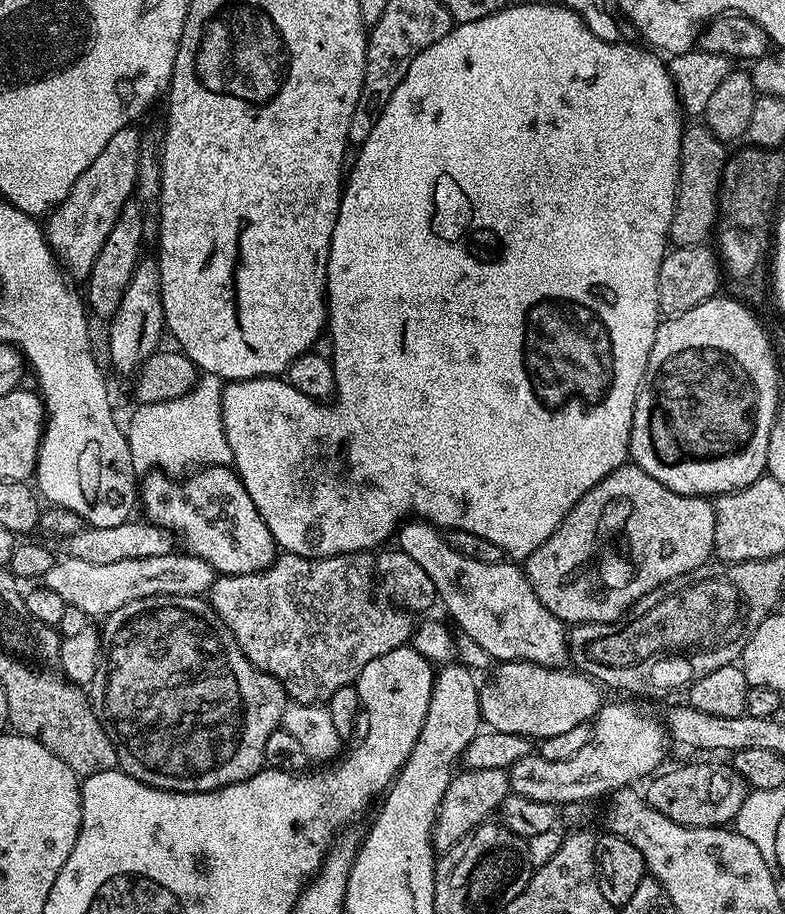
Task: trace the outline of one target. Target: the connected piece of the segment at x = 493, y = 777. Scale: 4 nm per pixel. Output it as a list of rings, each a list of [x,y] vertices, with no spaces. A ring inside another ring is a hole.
[[[464,768],[453,775],[450,786],[442,794],[442,802],[436,811],[436,821],[432,827],[432,846],[437,853],[443,854],[450,850],[465,836],[476,831],[481,824],[489,819],[488,816],[499,809],[500,804],[510,794],[508,773],[505,769],[474,770]]]

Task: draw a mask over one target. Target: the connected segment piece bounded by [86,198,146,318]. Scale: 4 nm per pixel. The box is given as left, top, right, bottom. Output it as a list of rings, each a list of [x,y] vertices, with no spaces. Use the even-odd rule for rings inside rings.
[[[135,198],[120,211],[118,222],[114,222],[114,230],[106,234],[106,242],[102,242],[102,250],[98,250],[98,258],[94,258],[94,266],[86,281],[86,304],[91,315],[111,318],[122,302],[122,294],[126,294],[126,286],[130,284],[132,272],[142,259],[140,243],[144,240],[144,206]]]

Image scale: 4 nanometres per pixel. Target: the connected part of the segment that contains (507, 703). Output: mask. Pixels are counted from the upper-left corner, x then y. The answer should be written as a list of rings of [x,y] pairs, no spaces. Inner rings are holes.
[[[525,660],[501,661],[491,669],[490,678],[481,683],[479,710],[481,721],[491,730],[522,734],[531,740],[545,740],[589,723],[600,711],[604,698],[597,681],[576,670],[548,668]]]

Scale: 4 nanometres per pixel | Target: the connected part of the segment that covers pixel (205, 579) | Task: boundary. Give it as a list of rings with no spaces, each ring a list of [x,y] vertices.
[[[173,550],[160,556],[126,558],[109,564],[92,564],[82,558],[57,559],[42,578],[44,586],[61,595],[90,618],[103,618],[138,598],[154,596],[204,596],[215,582],[217,572],[202,558],[187,550]]]

